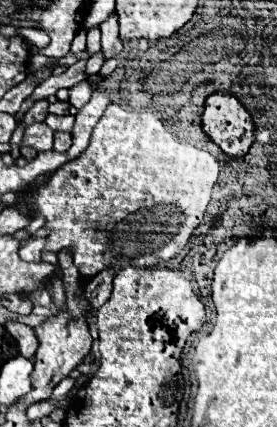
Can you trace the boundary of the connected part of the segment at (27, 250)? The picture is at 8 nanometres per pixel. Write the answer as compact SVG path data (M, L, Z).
M34 239L34 241L30 241L26 247L20 249L20 259L40 263L40 261L42 261L42 259L40 259L40 251L42 251L42 247L44 247L44 239Z

